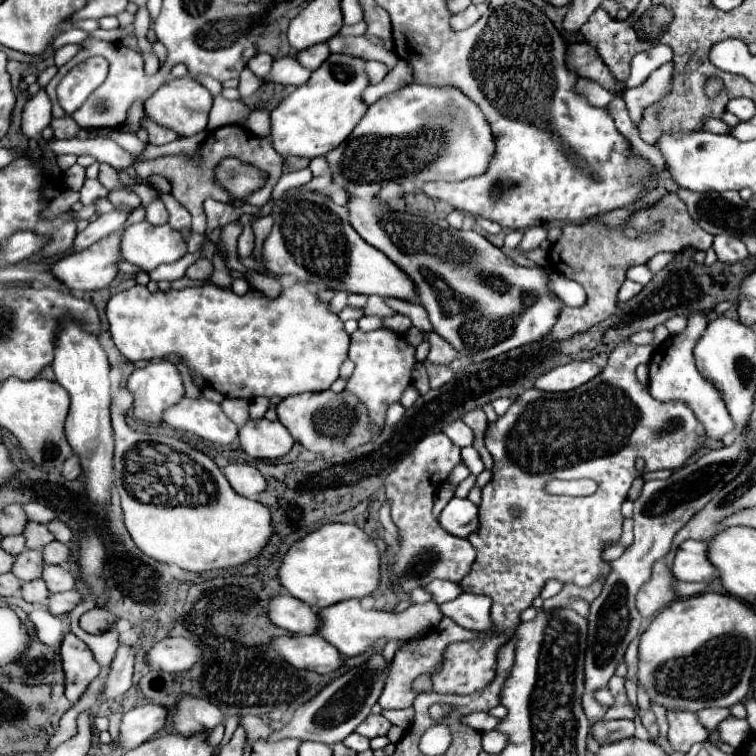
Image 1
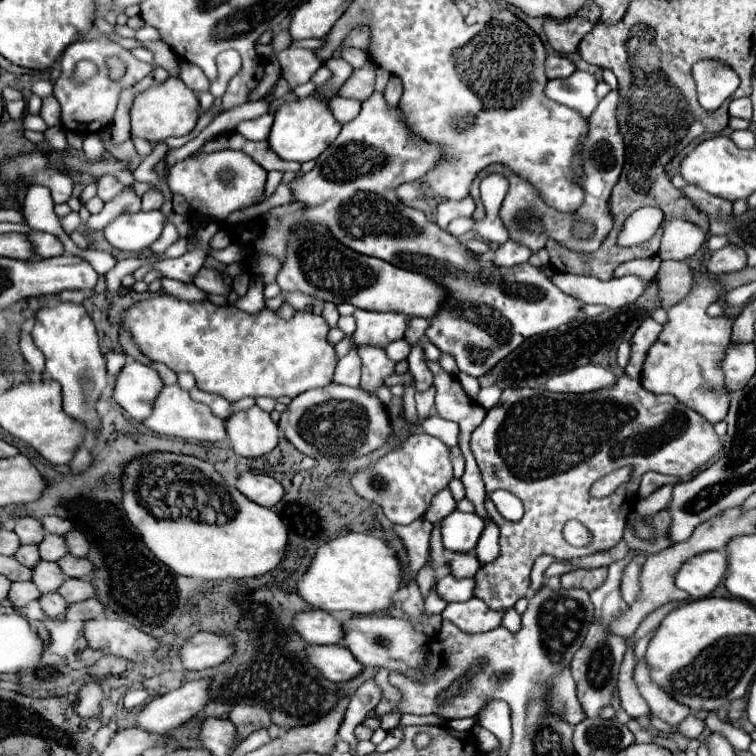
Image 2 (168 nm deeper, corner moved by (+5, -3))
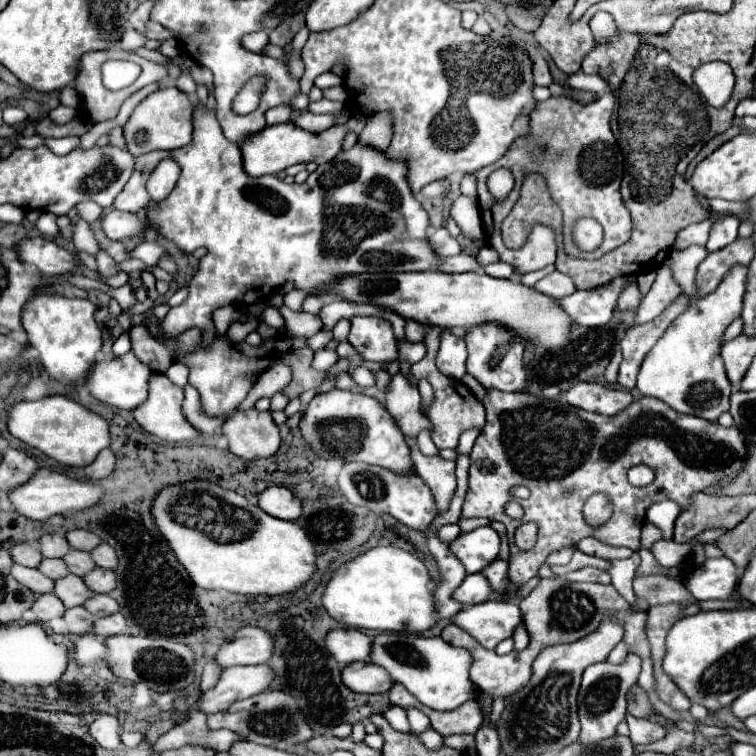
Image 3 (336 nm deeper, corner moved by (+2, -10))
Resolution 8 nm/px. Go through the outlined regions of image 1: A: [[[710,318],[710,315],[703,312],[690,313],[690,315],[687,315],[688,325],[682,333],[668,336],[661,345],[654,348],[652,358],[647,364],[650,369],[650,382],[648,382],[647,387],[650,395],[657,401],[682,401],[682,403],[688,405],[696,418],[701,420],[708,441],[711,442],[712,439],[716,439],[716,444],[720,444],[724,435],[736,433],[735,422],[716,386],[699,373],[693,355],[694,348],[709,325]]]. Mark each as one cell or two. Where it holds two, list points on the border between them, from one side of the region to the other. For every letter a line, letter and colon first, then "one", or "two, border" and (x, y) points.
A: one

